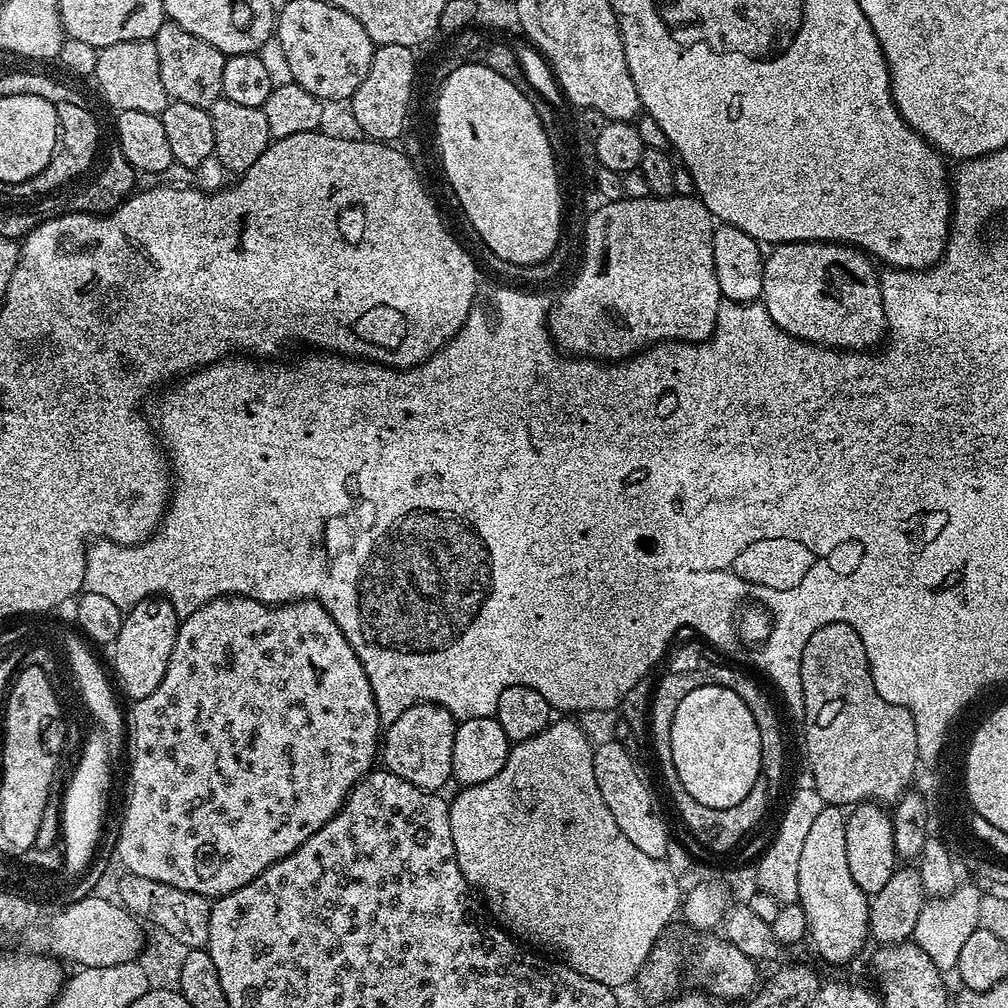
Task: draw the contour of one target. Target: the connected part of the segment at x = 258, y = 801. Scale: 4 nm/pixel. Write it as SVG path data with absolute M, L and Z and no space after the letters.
M220 596L216 600L206 602L206 606L194 610L194 614L181 619L178 638L174 642L174 650L170 654L170 662L166 666L166 678L162 678L162 682L158 682L154 694L146 694L146 698L135 701L131 707L132 709L127 709L126 712L128 760L132 763L128 768L128 805L124 808L124 821L120 824L120 837L116 840L116 856L120 859L125 873L133 872L138 874L138 878L154 878L154 882L166 882L166 886L178 886L178 890L190 890L194 894L202 894L209 898L219 898L246 886L251 880L258 878L258 874L262 874L262 870L266 870L274 862L294 854L294 850L298 850L298 846L302 846L302 842L306 842L306 838L310 838L310 834L318 834L318 830L322 830L322 826L326 826L326 822L330 822L330 818L334 818L334 814L340 812L341 806L344 805L345 800L352 792L352 787L373 771L375 764L372 763L375 760L377 763L378 743L382 736L380 715L376 699L370 690L370 680L366 678L366 670L362 670L362 664L358 662L358 656L354 654L350 642L346 642L342 630L338 630L338 622L334 622L334 618L330 618L330 614L317 600L293 600L291 604L263 604L254 598L245 596Z

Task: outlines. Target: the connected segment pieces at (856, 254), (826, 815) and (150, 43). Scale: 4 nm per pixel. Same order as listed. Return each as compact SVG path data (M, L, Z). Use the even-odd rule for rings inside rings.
M836 243L836 250L806 262L796 262L796 244L778 244L769 252L764 256L766 307L786 334L837 350L872 350L885 339L880 277L867 252ZM784 260L792 260L792 264L784 264Z
M825 805L817 815L817 820L813 821L813 826L802 845L801 857L798 858L798 902L806 914L808 938L809 941L812 940L819 956L830 964L844 964L856 957L870 936L870 898L854 882L853 875L850 874L846 857L846 824L845 811L839 805Z
M155 39L131 40L106 46L96 53L98 66L94 83L100 87L106 103L116 112L142 110L142 114L159 116L170 103L166 86L162 86L162 74L158 71L158 50Z

